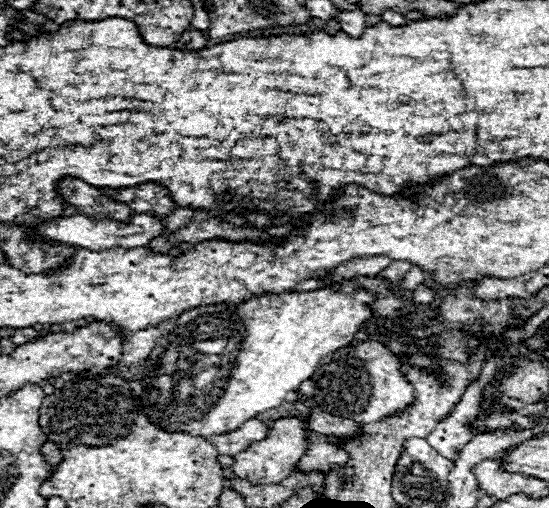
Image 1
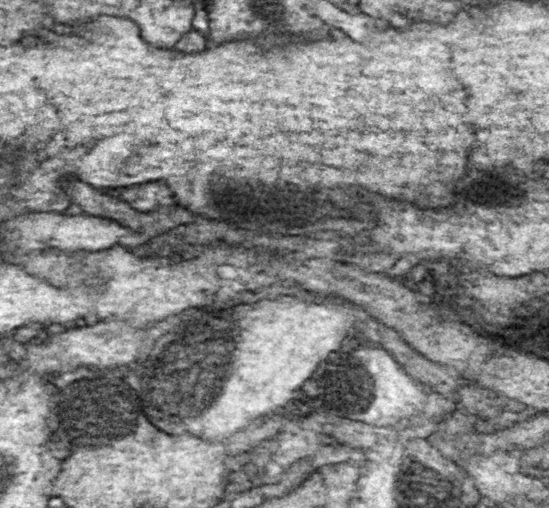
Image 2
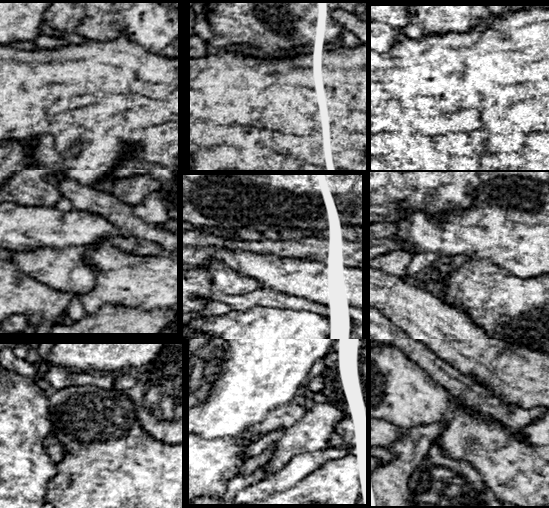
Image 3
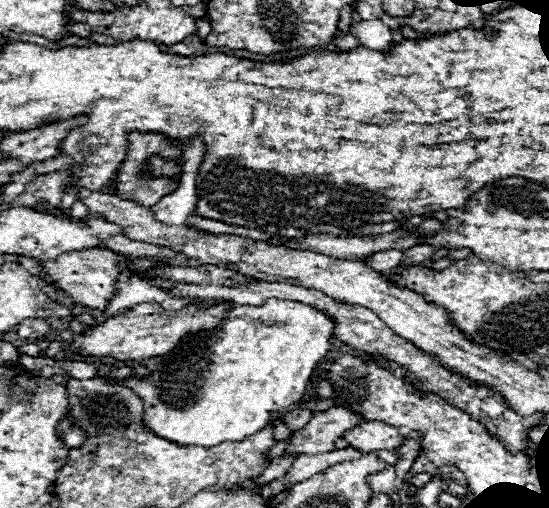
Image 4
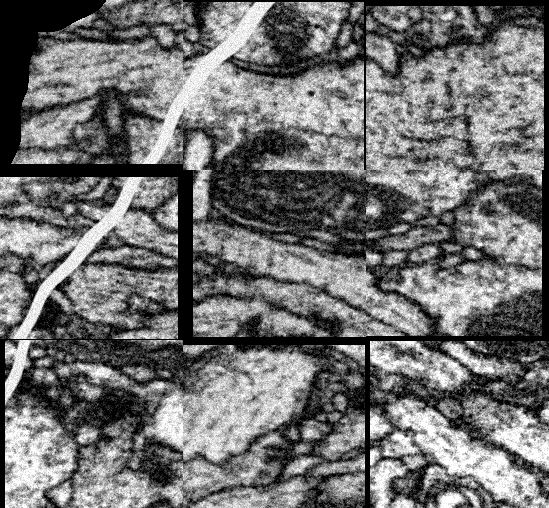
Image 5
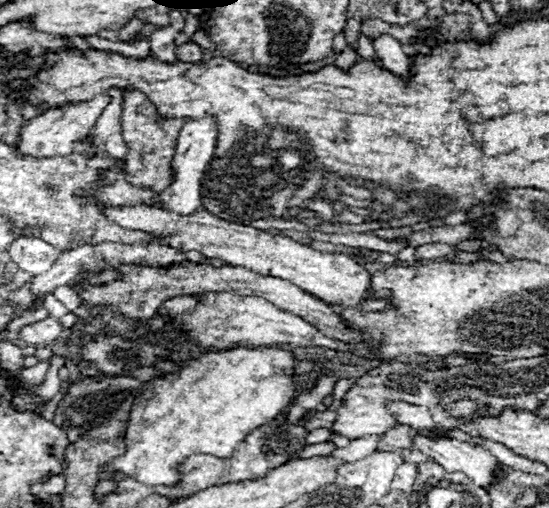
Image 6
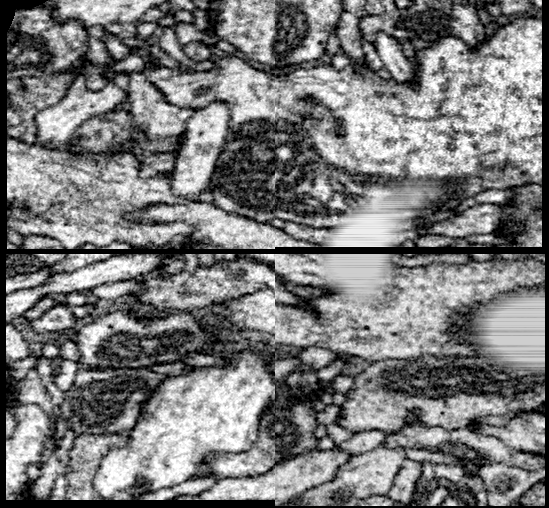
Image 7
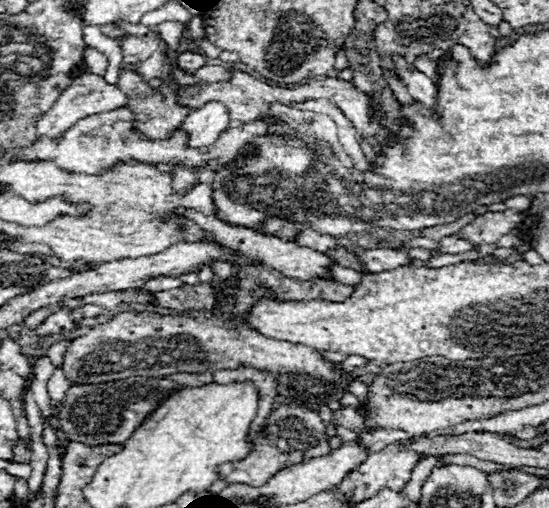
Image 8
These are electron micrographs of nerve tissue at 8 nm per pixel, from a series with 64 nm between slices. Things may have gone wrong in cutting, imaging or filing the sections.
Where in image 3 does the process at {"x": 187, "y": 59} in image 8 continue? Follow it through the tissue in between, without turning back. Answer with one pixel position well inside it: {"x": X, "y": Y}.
{"x": 194, "y": 47}

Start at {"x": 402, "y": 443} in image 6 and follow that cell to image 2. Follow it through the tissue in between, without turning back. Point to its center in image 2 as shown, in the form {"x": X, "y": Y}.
{"x": 356, "y": 435}

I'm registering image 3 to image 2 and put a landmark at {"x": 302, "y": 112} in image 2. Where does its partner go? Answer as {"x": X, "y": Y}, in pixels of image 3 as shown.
{"x": 305, "y": 115}

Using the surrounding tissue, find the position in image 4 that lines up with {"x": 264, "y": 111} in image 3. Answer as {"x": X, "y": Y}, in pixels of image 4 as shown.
{"x": 263, "y": 108}

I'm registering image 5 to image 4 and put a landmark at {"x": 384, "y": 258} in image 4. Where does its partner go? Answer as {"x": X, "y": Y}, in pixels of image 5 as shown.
{"x": 384, "y": 259}

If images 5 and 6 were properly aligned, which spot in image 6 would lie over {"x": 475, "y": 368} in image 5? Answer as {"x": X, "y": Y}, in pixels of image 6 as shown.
{"x": 463, "y": 362}

